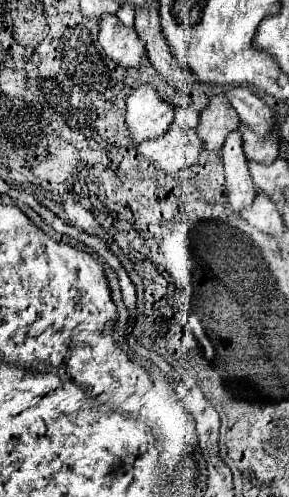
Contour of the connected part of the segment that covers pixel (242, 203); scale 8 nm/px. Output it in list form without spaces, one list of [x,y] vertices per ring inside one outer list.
[[[241,132],[229,134],[221,148],[221,158],[225,164],[225,186],[227,186],[227,198],[231,198],[233,210],[239,214],[241,210],[249,208],[257,196],[255,186],[251,182],[247,158],[243,154],[241,146]]]

